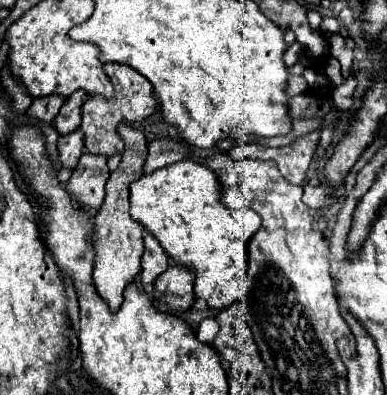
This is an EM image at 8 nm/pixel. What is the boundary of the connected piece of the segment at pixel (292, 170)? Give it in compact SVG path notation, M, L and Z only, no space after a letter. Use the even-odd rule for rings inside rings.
M309 132L297 140L293 140L289 146L283 148L269 148L261 146L259 142L243 142L237 144L231 150L231 156L235 160L239 158L259 158L259 160L273 160L279 166L279 172L285 180L291 184L303 184L305 182L305 172L313 160L315 148L319 144L321 132Z

